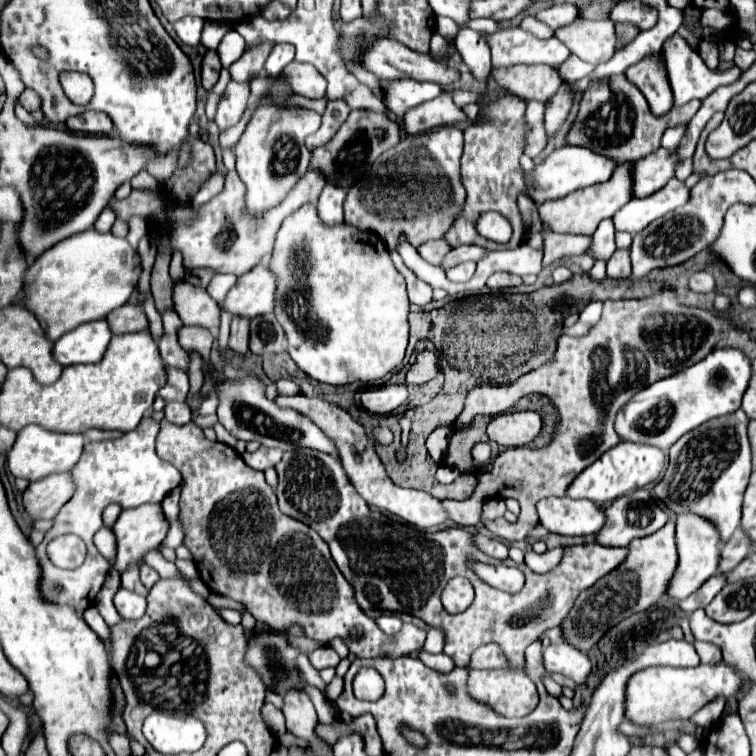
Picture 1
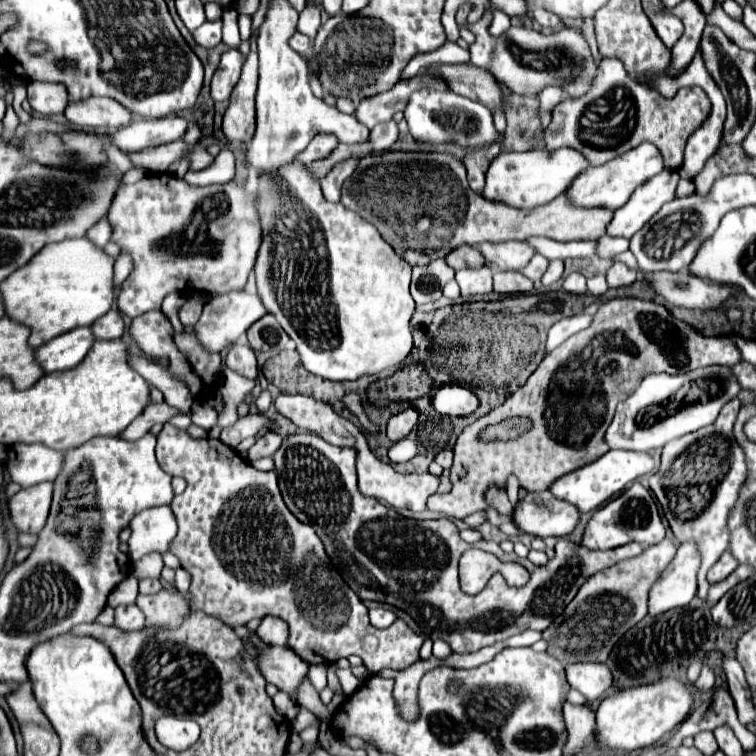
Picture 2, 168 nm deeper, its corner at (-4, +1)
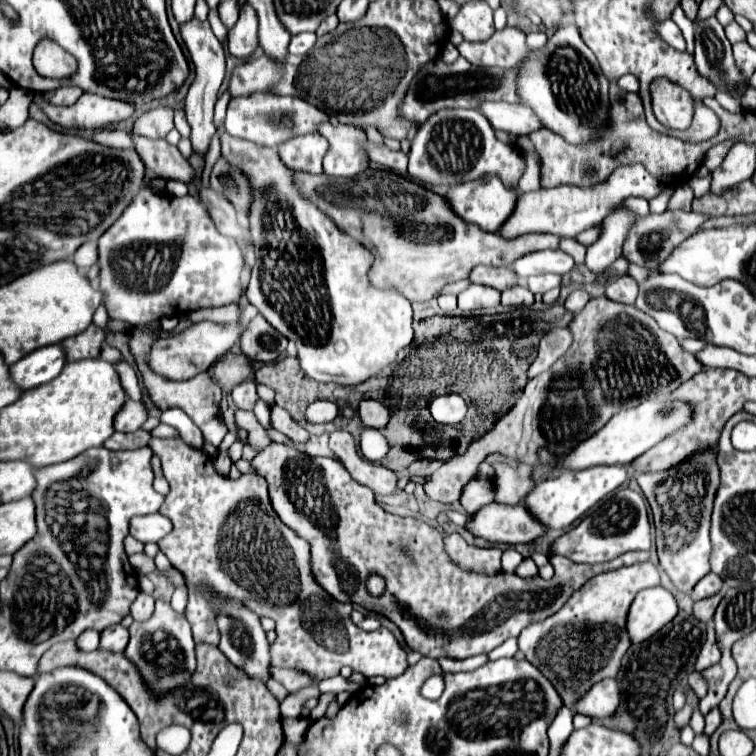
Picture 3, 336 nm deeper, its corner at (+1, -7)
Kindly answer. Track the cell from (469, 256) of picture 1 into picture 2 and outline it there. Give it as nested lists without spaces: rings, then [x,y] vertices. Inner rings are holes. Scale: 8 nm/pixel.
[[[484,242],[478,244],[480,254],[488,260],[488,264],[496,266],[498,270],[520,270],[524,268],[530,258],[534,256],[534,250],[526,242]]]

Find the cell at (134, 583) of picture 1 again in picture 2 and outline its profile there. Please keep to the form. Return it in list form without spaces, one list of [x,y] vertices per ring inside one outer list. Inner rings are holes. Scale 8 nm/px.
[[[162,588],[158,594],[152,596],[140,596],[136,598],[136,604],[146,614],[146,626],[154,628],[176,628],[184,614],[188,612],[188,602],[180,596],[176,588],[168,590]]]

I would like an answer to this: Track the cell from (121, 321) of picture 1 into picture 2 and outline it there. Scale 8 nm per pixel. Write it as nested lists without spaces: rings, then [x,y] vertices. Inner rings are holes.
[[[110,310],[108,314],[104,314],[100,320],[92,324],[92,330],[96,340],[116,340],[122,338],[122,334],[126,332],[126,324],[118,310]]]

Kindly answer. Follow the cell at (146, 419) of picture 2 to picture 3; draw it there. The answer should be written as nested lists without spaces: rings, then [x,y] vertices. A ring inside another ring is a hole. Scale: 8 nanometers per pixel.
[[[127,400],[123,404],[119,416],[115,416],[115,430],[117,432],[135,432],[141,428],[141,424],[147,420],[147,410],[141,402]]]

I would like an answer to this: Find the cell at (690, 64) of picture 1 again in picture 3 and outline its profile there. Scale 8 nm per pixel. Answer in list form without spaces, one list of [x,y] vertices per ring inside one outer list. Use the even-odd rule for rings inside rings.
[[[663,20],[657,24],[657,30],[659,30],[659,36],[673,48],[677,50],[685,50],[685,38],[679,30],[679,26],[673,22],[673,20]]]

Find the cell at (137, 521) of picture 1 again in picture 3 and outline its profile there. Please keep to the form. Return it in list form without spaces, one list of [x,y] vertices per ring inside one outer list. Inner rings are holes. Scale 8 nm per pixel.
[[[145,514],[133,516],[129,524],[129,534],[141,542],[159,542],[163,536],[171,532],[171,520],[163,514]]]

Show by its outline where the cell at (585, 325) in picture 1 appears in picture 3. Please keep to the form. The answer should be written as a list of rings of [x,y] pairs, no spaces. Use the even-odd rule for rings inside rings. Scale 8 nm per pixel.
[[[551,328],[549,332],[545,332],[539,344],[539,354],[535,362],[531,364],[531,368],[527,370],[527,376],[535,378],[547,368],[551,368],[551,364],[555,364],[555,360],[559,360],[567,352],[569,346],[571,346],[569,328]]]

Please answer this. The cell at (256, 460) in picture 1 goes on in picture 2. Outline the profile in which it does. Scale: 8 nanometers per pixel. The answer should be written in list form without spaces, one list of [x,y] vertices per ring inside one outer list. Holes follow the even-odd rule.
[[[266,432],[262,438],[256,440],[256,444],[248,450],[248,460],[260,460],[266,456],[274,456],[276,450],[282,446],[282,436],[276,432]]]

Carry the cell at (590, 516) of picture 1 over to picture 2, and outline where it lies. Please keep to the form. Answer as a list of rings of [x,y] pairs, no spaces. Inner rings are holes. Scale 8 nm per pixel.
[[[550,490],[526,494],[514,508],[514,524],[532,536],[566,536],[574,532],[580,522],[580,510],[568,504]]]

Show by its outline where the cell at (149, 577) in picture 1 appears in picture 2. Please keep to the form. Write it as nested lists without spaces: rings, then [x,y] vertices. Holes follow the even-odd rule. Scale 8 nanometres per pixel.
[[[142,578],[140,580],[140,592],[142,594],[156,594],[162,590],[162,582],[156,578]]]

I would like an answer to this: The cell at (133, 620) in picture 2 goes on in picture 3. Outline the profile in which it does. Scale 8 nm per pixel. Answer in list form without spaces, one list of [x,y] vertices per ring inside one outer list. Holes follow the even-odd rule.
[[[113,624],[101,632],[99,650],[101,652],[123,652],[127,642],[129,642],[129,630],[123,628],[121,624]]]

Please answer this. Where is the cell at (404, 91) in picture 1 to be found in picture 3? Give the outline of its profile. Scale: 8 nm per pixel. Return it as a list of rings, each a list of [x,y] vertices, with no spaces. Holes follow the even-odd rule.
[[[439,110],[421,124],[417,136],[411,140],[409,174],[425,186],[455,186],[495,174],[507,188],[515,190],[523,172],[525,160],[521,152],[511,144],[499,142],[489,120],[479,110]]]

